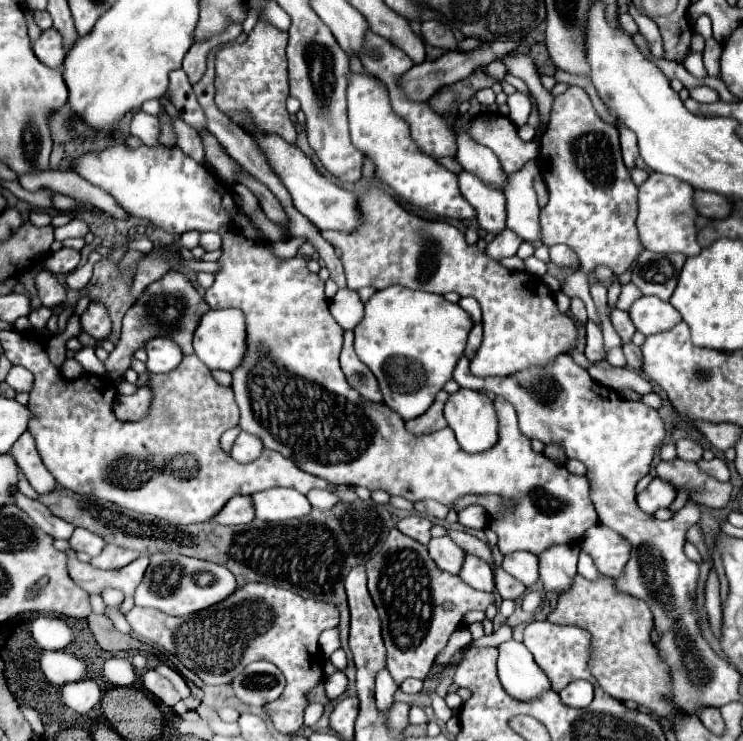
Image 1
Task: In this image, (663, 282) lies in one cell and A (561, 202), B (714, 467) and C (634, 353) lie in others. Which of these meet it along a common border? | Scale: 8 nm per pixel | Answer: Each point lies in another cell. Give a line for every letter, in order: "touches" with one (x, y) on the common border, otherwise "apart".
A: touches (636, 258)
B: apart
C: apart

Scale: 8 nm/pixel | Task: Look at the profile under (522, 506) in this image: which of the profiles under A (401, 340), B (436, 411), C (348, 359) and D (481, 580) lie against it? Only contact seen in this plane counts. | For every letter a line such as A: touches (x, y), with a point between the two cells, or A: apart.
A: touches (394, 411)
B: touches (422, 433)
C: touches (347, 379)
D: apart

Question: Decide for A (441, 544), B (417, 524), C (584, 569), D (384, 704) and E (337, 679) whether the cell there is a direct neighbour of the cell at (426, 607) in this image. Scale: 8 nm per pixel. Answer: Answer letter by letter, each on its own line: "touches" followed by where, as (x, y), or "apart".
A: touches (437, 564)
B: touches (410, 537)
C: apart
D: touches (392, 677)
E: apart

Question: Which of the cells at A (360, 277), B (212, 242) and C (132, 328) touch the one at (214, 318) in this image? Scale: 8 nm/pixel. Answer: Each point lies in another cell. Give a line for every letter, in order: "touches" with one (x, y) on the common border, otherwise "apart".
A: apart
B: apart
C: touches (195, 330)

